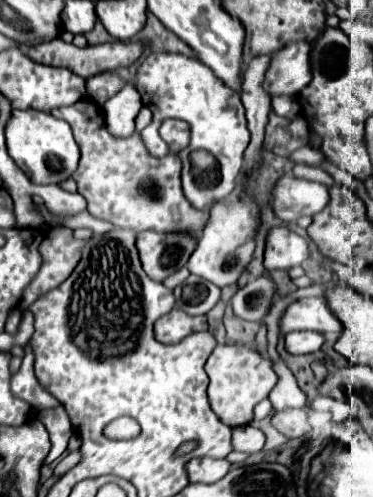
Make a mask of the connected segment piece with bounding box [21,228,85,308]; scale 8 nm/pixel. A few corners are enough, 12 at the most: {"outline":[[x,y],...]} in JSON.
{"outline":[[69,228],[47,234],[43,264],[21,298],[23,308],[69,278],[83,240]]}

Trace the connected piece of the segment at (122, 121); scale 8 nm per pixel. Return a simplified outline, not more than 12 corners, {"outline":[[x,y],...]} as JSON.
{"outline":[[125,84],[103,104],[105,124],[115,136],[131,136],[141,96]]}

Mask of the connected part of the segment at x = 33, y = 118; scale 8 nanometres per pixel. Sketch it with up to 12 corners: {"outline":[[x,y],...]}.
{"outline":[[13,110],[9,156],[35,184],[61,184],[79,146],[65,120]]}

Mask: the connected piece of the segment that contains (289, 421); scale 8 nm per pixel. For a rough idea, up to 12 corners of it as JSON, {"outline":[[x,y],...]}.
{"outline":[[305,410],[275,412],[273,426],[287,438],[311,430]]}

